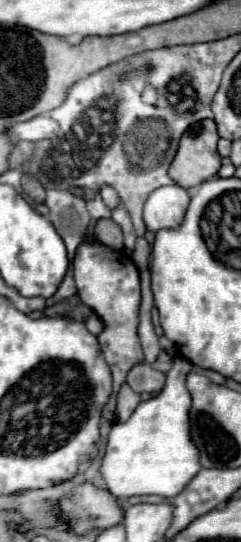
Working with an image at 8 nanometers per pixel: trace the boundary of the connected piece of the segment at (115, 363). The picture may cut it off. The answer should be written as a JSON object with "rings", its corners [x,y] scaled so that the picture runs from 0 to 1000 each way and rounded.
{"rings":[[[349,443],[315,461],[299,480],[307,491],[307,517],[315,517],[315,542],[340,561],[382,568],[382,576],[423,590],[423,613],[407,616],[415,646],[440,661],[440,672],[465,686],[465,731],[448,734],[423,771],[456,782],[481,779],[481,731],[498,712],[523,705],[523,694],[548,675],[598,664],[589,642],[564,620],[573,605],[573,561],[581,561],[581,513],[573,494],[515,465],[473,465],[407,446]]]}

